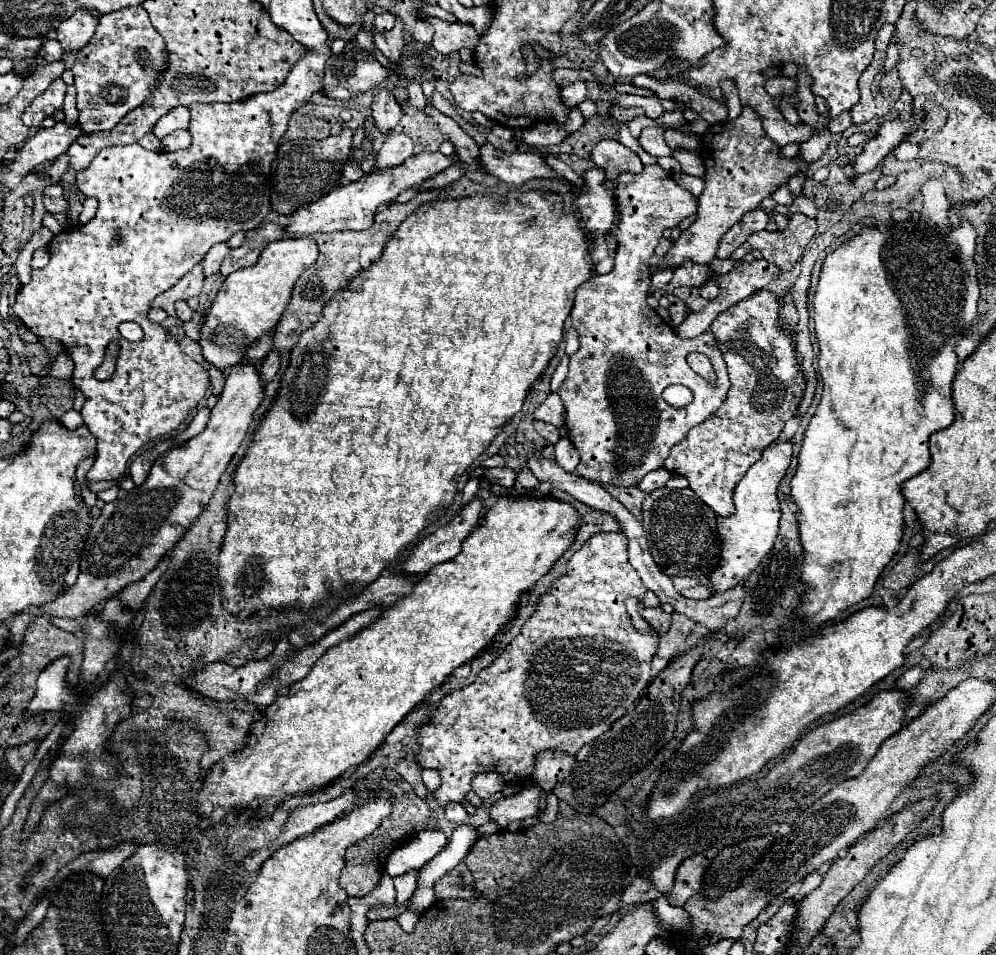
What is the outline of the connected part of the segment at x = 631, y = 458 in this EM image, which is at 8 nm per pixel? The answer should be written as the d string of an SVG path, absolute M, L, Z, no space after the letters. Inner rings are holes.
M658 163L646 165L642 173L622 173L616 179L616 199L620 209L618 229L614 237L618 241L614 269L606 275L590 277L576 289L576 301L572 307L572 327L578 331L580 349L570 357L570 373L558 389L558 395L566 407L566 431L568 439L580 453L580 463L574 473L582 475L594 483L606 483L616 487L634 487L642 481L642 477L654 469L664 465L664 459L670 453L670 447L680 443L686 433L706 421L712 413L718 411L726 393L730 389L730 379L726 371L726 363L722 359L722 351L718 349L718 339L714 333L704 331L694 339L680 339L670 325L666 325L660 315L646 303L652 265L650 259L658 241L662 239L662 231L666 227L676 227L682 219L690 217L698 207L698 199L692 193L686 193L676 181L672 181L670 173L666 173ZM698 351L708 355L716 369L718 385L710 387L698 373L694 373L686 361L688 353ZM668 385L686 385L694 393L694 401L686 407L672 407L662 399L662 391Z

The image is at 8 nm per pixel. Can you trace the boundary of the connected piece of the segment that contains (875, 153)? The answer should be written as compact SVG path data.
M914 113L906 123L902 119L896 119L896 121L886 121L880 131L876 133L874 139L870 139L866 145L864 145L864 151L856 157L856 161L852 163L852 169L854 169L854 175L864 175L864 173L870 173L874 171L874 167L898 145L904 141L904 137L914 131L922 121L922 115L920 113Z

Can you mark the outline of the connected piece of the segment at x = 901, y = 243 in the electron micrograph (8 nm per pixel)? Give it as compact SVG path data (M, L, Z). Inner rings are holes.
M962 217L958 225L948 225L948 227L924 227L916 231L906 231L900 225L892 225L886 229L878 227L864 227L856 237L844 241L838 249L826 255L822 271L820 271L820 281L818 289L814 295L814 327L816 327L816 337L820 345L820 357L818 357L818 371L822 375L822 399L818 403L818 409L814 417L810 419L806 437L802 441L800 453L798 453L798 469L796 475L792 477L792 497L798 503L798 525L800 525L800 541L804 547L804 561L802 561L802 583L812 585L810 589L804 591L802 607L796 610L799 618L810 619L814 623L813 627L805 628L808 631L815 630L828 619L838 617L846 607L866 599L872 593L872 587L882 573L882 569L890 563L892 555L898 551L900 539L902 539L902 509L904 509L904 495L902 495L902 485L910 477L918 475L930 465L930 453L928 453L928 437L934 431L946 429L954 421L954 401L952 401L952 381L958 371L958 355L956 355L956 337L962 335L974 321L976 317L976 303L980 297L978 289L978 279L976 279L976 229L974 225ZM906 267L910 271L916 271L912 275L906 275Z

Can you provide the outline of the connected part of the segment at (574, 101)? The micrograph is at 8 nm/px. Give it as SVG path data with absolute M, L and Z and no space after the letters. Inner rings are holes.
M576 81L568 87L562 89L562 103L568 107L568 109L576 109L578 103L582 103L586 97L586 85L584 81Z

